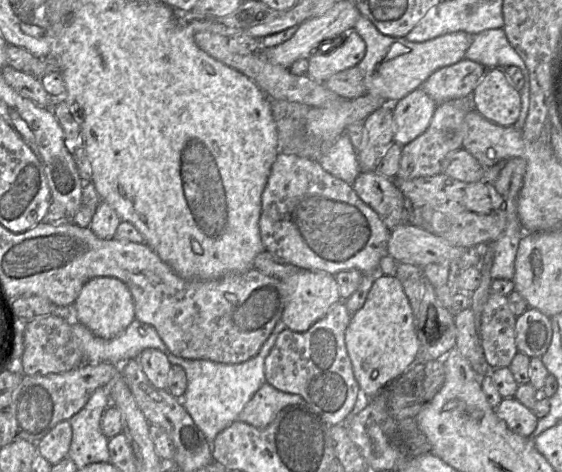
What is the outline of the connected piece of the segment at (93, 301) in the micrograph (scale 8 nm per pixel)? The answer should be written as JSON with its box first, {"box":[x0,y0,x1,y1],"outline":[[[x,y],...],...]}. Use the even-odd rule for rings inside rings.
{"box":[73,277,135,339],"outline":[[[95,277],[86,282],[74,301],[73,308],[75,319],[103,339],[120,335],[135,319],[130,290],[125,283],[113,277]]]}

